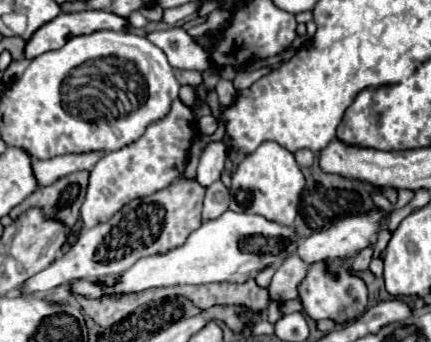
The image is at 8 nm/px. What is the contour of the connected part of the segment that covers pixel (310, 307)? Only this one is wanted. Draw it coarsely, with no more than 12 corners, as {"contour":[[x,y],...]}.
{"contour":[[341,261],[309,265],[303,311],[343,325],[367,307],[365,281]]}

